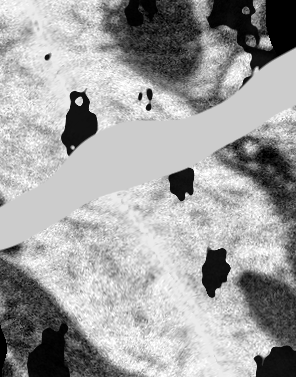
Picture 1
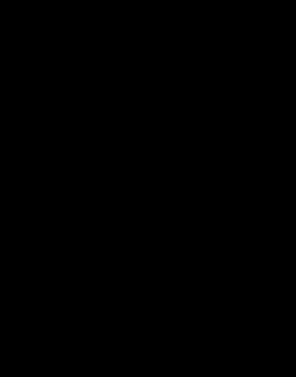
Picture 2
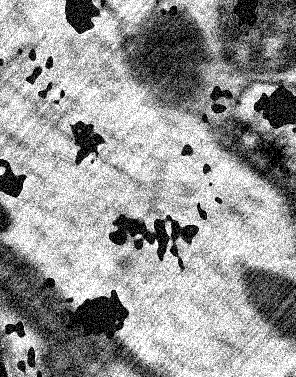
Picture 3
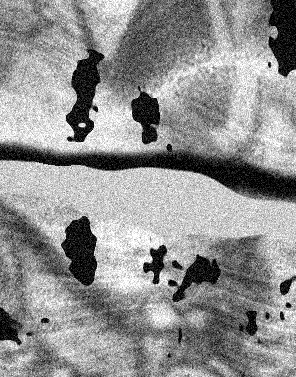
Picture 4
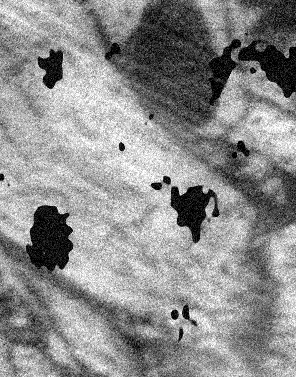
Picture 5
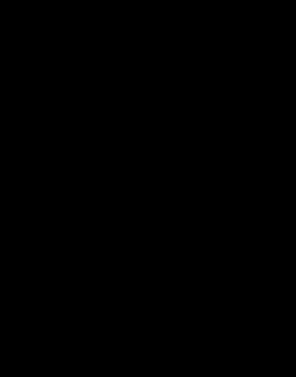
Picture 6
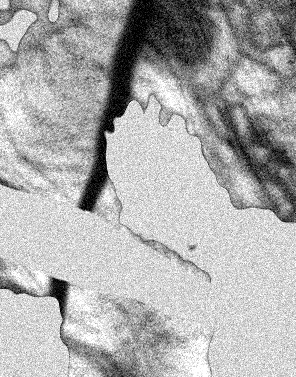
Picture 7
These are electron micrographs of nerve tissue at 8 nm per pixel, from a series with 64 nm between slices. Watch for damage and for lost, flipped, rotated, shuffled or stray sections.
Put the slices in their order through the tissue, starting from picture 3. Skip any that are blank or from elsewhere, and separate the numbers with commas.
3, 1, 7, 5, 4

